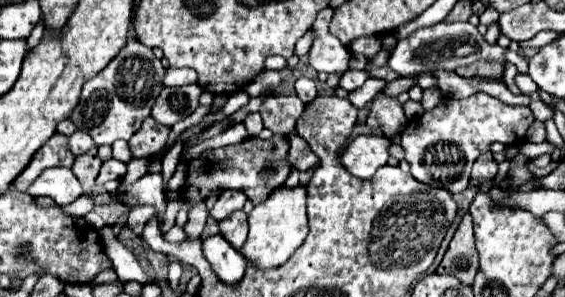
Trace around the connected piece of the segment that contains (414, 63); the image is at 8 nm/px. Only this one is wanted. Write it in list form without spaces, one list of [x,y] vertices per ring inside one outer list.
[[[436,23],[424,29],[410,33],[406,39],[400,39],[394,53],[388,59],[388,65],[402,77],[428,73],[434,69],[454,71],[460,65],[470,65],[478,59],[504,61],[504,49],[500,45],[486,45],[484,37],[472,23]]]

